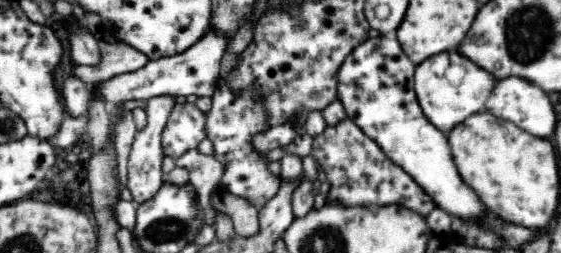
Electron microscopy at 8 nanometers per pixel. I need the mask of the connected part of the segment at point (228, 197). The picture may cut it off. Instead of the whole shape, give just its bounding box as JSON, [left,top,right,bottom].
[213,189,259,236]

